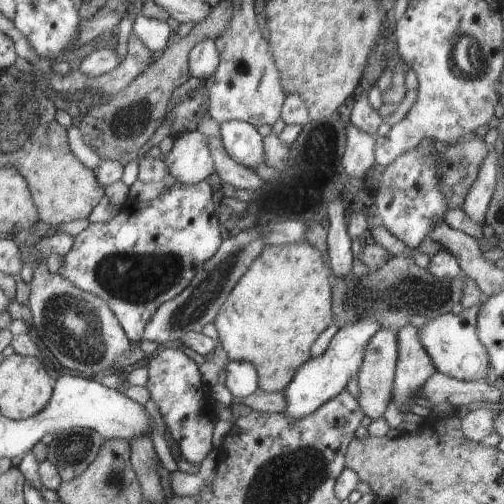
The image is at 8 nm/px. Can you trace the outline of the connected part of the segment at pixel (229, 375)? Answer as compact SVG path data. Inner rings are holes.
M229 360L225 366L225 371L225 386L236 401L249 397L259 387L256 369L249 362Z

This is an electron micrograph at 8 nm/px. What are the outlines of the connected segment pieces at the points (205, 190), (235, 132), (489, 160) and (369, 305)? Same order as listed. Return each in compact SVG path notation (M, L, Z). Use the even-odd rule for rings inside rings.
M176 181L149 201L128 198L114 218L101 223L90 223L84 232L74 237L73 247L63 256L59 275L76 288L105 300L128 338L137 345L142 340L145 326L154 316L154 311L180 294L222 244L221 218L216 215L216 208L208 181L193 185L183 185Z
M228 121L220 124L222 144L226 152L242 166L256 170L256 167L262 162L265 163L265 150L263 138L257 131L257 127L242 121Z
M494 147L489 149L488 156L484 159L478 178L472 183L464 202L460 209L470 218L472 222L485 224L485 214L488 204L492 200L496 181L498 180L499 168L497 164L497 154Z
M400 255L390 258L381 267L361 278L354 276L353 272L344 278L333 278L332 312L340 327L354 322L358 317L370 315L378 320L382 329L398 331L410 324L410 319L416 314L435 319L452 312L461 302L467 275L462 272L454 278L439 279L427 268L416 265L412 256Z

